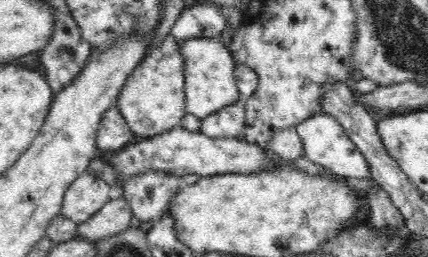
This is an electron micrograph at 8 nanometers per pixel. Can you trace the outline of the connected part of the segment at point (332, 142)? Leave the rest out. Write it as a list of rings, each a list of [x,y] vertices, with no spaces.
[[[321,112],[311,114],[307,119],[296,125],[297,133],[302,141],[304,156],[313,163],[319,163],[324,168],[341,178],[363,179],[371,178],[367,158],[359,151],[353,140],[347,135],[345,128],[335,117]]]

